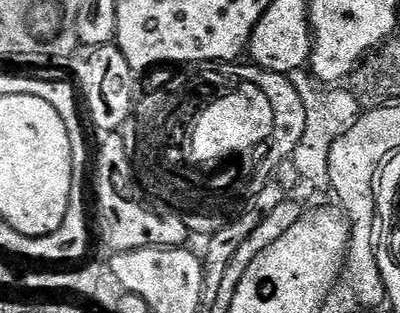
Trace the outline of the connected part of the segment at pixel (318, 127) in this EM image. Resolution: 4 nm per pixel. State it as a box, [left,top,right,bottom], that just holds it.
[289,68,362,192]

